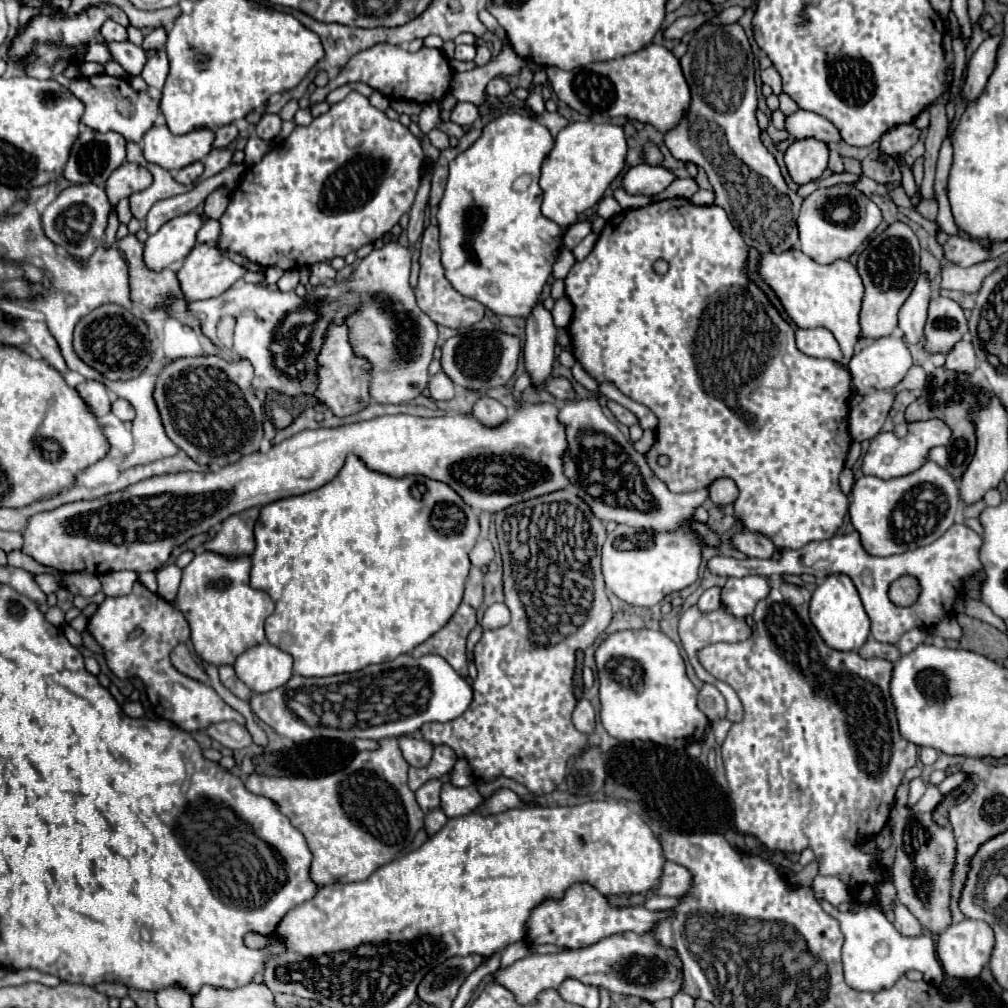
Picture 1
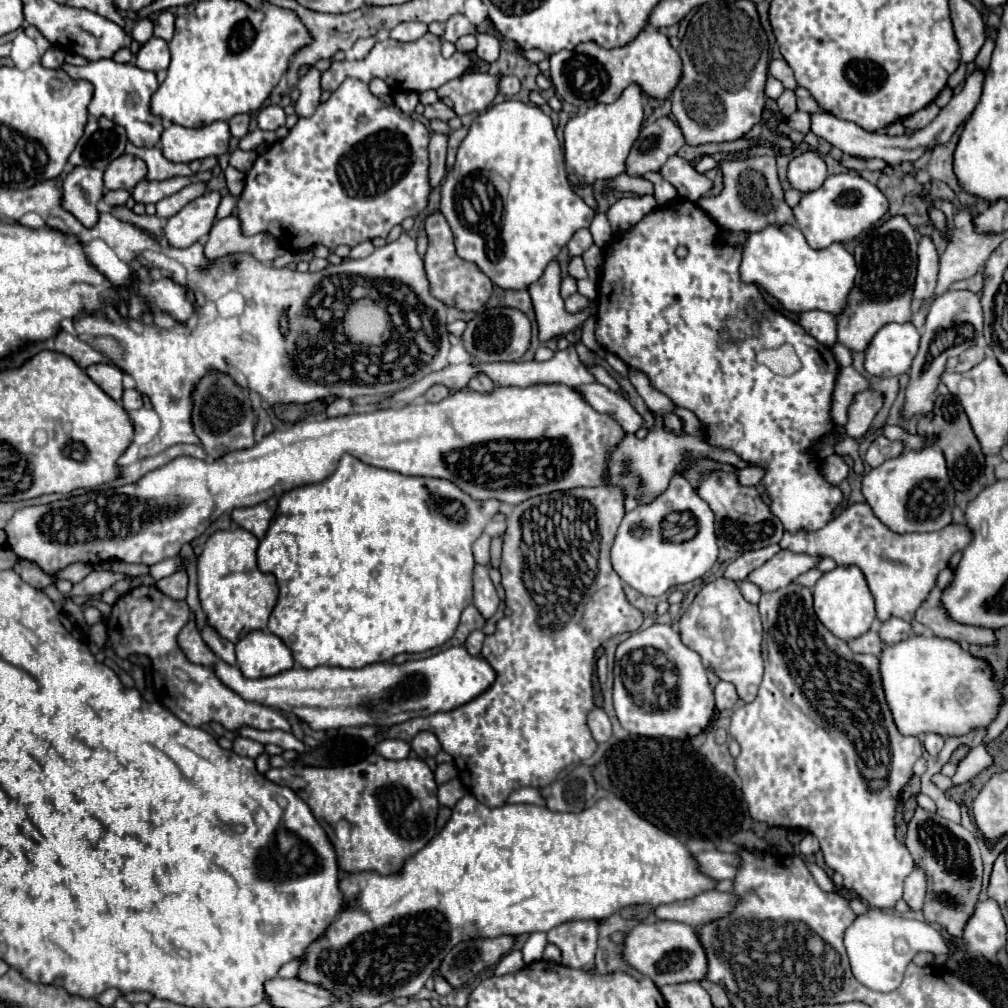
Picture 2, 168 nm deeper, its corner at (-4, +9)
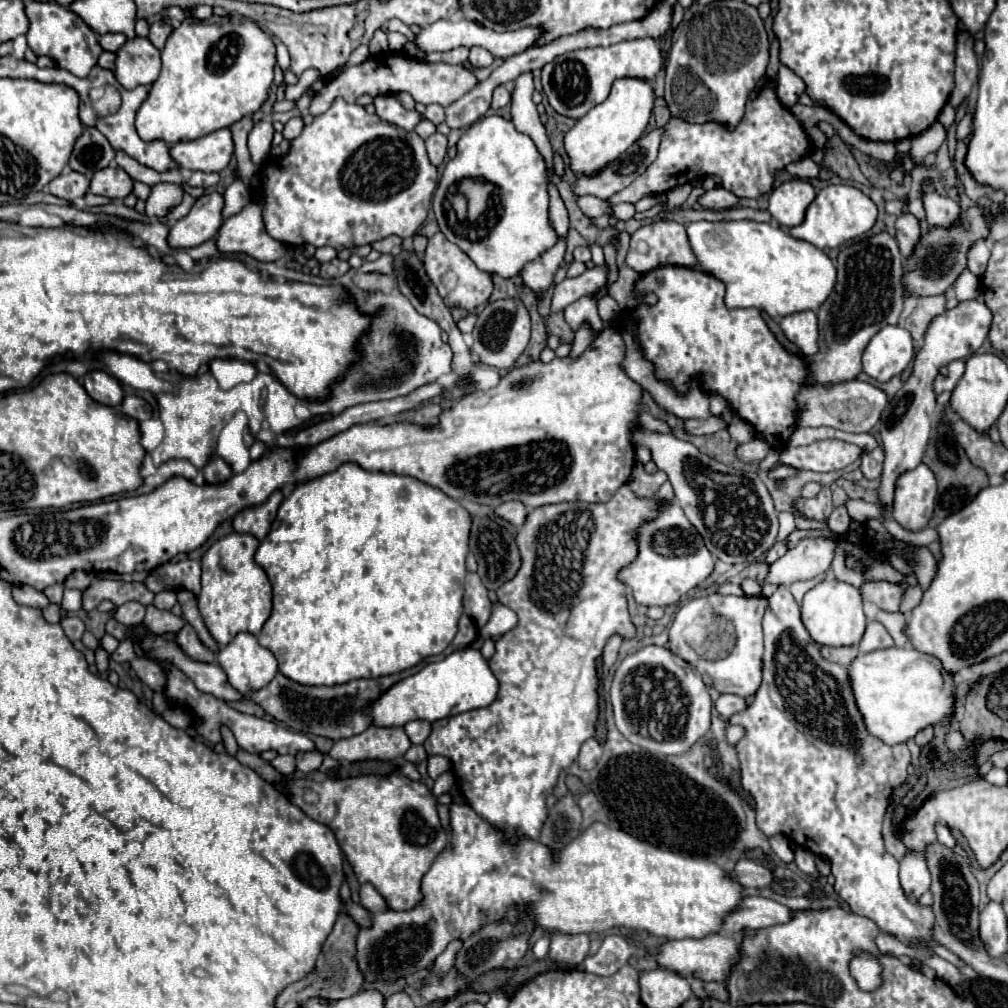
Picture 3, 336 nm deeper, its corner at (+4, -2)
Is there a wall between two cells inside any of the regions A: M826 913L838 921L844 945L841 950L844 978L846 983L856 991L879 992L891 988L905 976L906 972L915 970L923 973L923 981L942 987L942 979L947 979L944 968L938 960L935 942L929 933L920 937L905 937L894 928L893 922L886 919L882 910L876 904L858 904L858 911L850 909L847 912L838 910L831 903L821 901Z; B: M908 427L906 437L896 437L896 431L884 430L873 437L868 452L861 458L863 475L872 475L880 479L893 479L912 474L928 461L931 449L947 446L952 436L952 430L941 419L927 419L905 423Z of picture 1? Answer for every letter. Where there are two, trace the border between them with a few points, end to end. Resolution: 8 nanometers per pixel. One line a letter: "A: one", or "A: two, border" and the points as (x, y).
A: one
B: one

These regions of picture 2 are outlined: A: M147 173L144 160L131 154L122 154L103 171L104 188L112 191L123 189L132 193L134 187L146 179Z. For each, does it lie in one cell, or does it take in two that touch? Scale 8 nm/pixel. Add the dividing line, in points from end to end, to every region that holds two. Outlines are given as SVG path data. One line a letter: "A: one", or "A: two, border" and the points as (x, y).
A: one

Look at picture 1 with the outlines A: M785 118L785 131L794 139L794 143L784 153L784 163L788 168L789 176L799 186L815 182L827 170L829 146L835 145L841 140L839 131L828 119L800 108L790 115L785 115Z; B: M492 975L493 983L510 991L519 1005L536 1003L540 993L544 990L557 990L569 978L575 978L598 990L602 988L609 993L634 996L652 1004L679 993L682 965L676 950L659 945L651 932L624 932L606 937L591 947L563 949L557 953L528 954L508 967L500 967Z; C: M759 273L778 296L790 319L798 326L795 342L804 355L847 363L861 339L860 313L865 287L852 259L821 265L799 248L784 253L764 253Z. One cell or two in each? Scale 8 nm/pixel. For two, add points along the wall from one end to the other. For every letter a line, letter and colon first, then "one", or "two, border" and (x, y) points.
A: two, border (794, 140), (813, 137), (824, 140), (829, 145)
B: one
C: two, border (799, 328), (823, 326), (837, 342), (844, 362)

